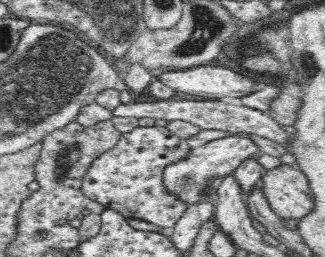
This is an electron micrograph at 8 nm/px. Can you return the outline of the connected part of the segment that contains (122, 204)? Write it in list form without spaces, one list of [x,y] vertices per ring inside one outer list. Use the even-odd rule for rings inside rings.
[[[138,126],[130,132],[121,133],[117,144],[113,148],[107,149],[103,154],[97,156],[98,158],[91,164],[82,178],[81,190],[91,200],[102,204],[106,209],[120,212],[126,219],[139,218],[139,220],[146,220],[170,231],[183,216],[188,206],[165,191],[162,177],[163,170],[169,164],[186,158],[185,156],[189,154],[189,150],[187,139],[173,134],[167,127]]]

